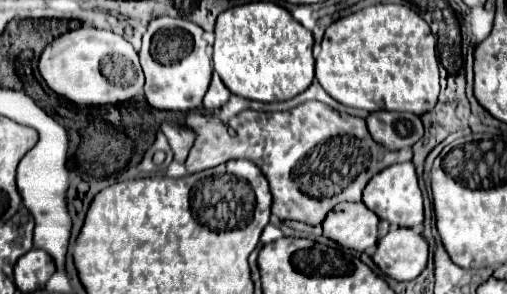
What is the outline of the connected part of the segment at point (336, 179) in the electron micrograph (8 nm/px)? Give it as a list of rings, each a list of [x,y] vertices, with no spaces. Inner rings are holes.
[[[303,102],[301,106],[287,112],[255,112],[245,110],[231,118],[231,128],[235,135],[228,133],[228,126],[221,123],[216,115],[205,115],[201,112],[189,112],[187,126],[195,132],[195,144],[185,160],[189,174],[219,166],[231,159],[251,160],[259,166],[271,186],[273,194],[273,214],[281,220],[299,220],[305,224],[321,224],[325,214],[339,202],[359,202],[365,184],[381,170],[411,160],[411,150],[391,152],[385,146],[377,144],[363,118],[341,114],[321,102]]]

